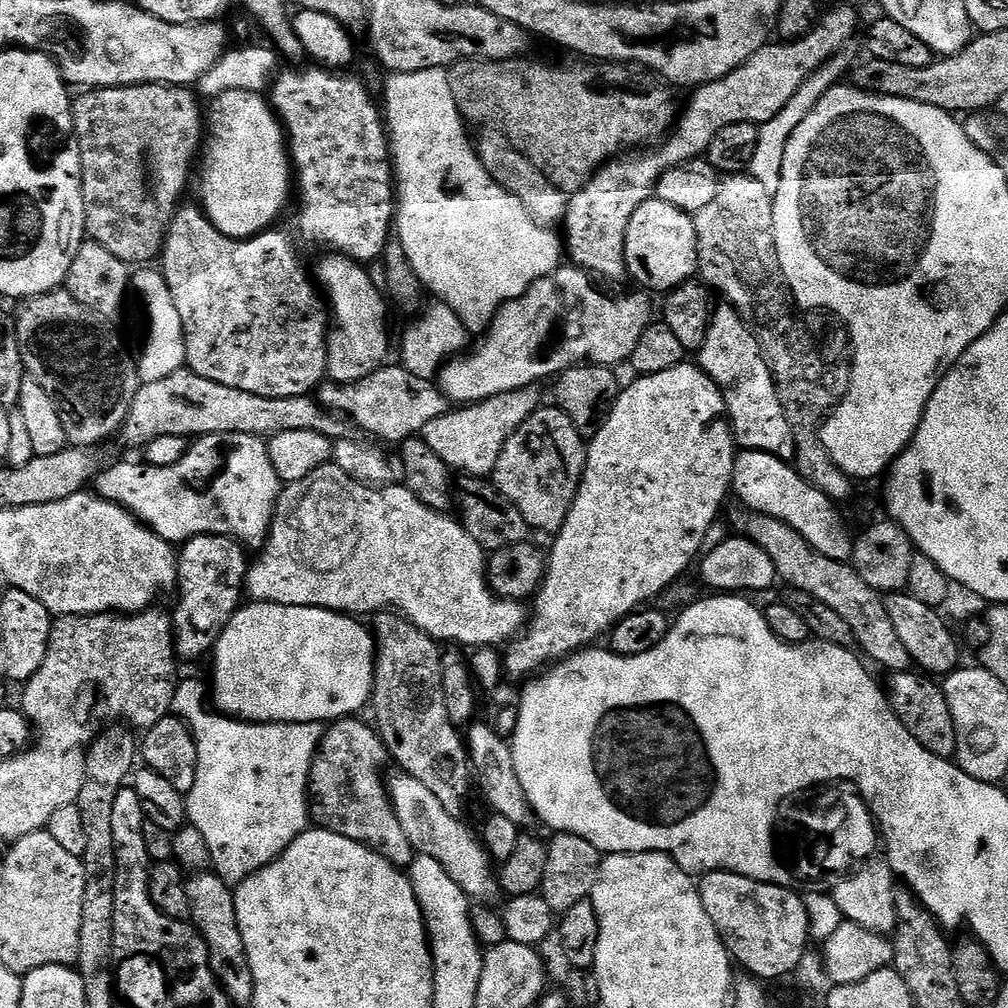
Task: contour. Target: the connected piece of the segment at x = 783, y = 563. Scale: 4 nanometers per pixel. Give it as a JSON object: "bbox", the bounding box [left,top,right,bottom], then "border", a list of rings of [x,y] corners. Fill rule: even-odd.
{"bbox":[739,511,907,657],"border":[[[749,511],[740,520],[739,531],[753,540],[774,562],[774,570],[781,581],[785,580],[792,588],[813,596],[820,606],[834,610],[854,632],[859,644],[859,651],[868,656],[907,657],[903,646],[901,629],[897,621],[892,621],[888,608],[884,605],[885,597],[871,589],[859,576],[851,563],[834,561],[826,558],[811,548],[810,543],[797,530],[776,517],[764,516],[762,513]]]}

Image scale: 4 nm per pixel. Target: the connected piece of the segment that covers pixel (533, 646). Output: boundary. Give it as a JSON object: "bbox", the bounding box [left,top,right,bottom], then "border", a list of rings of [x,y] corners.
{"bbox":[514,362,738,662],"border":[[[683,362],[674,366],[672,369],[664,370],[661,373],[650,374],[649,376],[640,376],[634,379],[632,385],[625,387],[621,391],[620,397],[617,398],[616,404],[612,407],[612,412],[604,420],[603,426],[596,432],[596,435],[591,437],[590,443],[587,445],[586,451],[588,457],[584,463],[584,473],[580,479],[580,488],[576,492],[574,502],[570,506],[570,514],[566,518],[566,522],[560,527],[559,532],[555,533],[554,539],[556,540],[552,544],[552,553],[549,551],[546,556],[546,567],[544,569],[544,583],[540,586],[540,591],[536,593],[534,597],[534,603],[536,603],[536,612],[534,608],[534,615],[527,621],[526,627],[519,636],[515,637],[514,645],[516,644],[516,656],[520,660],[548,660],[547,662],[559,662],[566,656],[572,655],[574,652],[579,652],[591,645],[600,635],[611,633],[612,628],[622,618],[626,618],[631,612],[637,611],[641,606],[647,605],[655,598],[659,592],[664,592],[668,587],[671,589],[673,585],[677,583],[676,579],[687,570],[688,567],[693,567],[694,561],[701,555],[700,547],[702,546],[702,538],[706,538],[706,534],[710,530],[710,526],[717,523],[718,517],[716,516],[720,512],[720,507],[724,504],[724,499],[729,498],[732,492],[732,471],[734,470],[735,458],[738,453],[738,445],[735,440],[732,439],[732,425],[729,424],[727,415],[724,410],[724,396],[720,392],[720,387],[711,380],[707,374],[701,370],[695,363],[689,364],[689,362]]]}

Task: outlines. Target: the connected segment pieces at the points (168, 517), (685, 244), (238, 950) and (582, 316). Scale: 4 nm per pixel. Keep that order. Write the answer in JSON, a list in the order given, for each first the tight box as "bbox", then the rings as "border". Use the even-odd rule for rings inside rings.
[{"bbox":[94,434,282,546],"border":[[[210,434],[193,439],[188,453],[172,466],[154,466],[147,462],[135,464],[124,460],[121,464],[112,464],[95,473],[94,492],[104,500],[122,506],[157,532],[162,539],[173,546],[183,545],[184,541],[195,536],[231,536],[245,546],[263,545],[268,538],[272,525],[272,515],[276,509],[276,499],[280,497],[282,482],[274,470],[274,464],[268,457],[268,445],[256,434]]]},{"bbox":[624,198,699,294],"border":[[[655,198],[642,202],[642,206],[634,210],[626,234],[624,267],[627,275],[632,275],[641,284],[637,284],[641,289],[653,288],[659,294],[667,294],[693,279],[699,266],[696,221],[689,213]]]},{"bbox":[185,878,252,1005],"border":[[[211,878],[185,879],[186,898],[190,902],[190,923],[206,942],[210,958],[210,970],[233,1005],[252,1003],[252,971],[246,958],[246,946],[242,942],[242,930],[238,926],[238,910],[234,910],[235,891],[225,880]]]},{"bbox":[438,266,653,406],"border":[[[575,266],[555,268],[549,276],[534,282],[534,286],[526,290],[522,298],[514,298],[496,311],[496,317],[488,331],[483,333],[481,340],[484,341],[476,349],[473,347],[467,354],[449,360],[440,369],[438,385],[441,391],[453,405],[463,406],[498,394],[506,394],[510,390],[539,385],[539,380],[544,380],[547,376],[555,378],[573,364],[587,362],[617,366],[623,360],[624,363],[631,361],[643,331],[653,323],[652,304],[644,297],[647,295],[643,291],[635,290],[629,296],[612,297],[607,296],[595,282],[597,283],[583,268]]]}]

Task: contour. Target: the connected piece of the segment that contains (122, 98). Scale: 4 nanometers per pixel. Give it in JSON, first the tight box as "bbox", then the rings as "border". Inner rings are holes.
{"bbox":[72,83,206,266],"border":[[[161,83],[127,84],[124,88],[84,90],[73,99],[72,121],[82,158],[87,235],[130,266],[147,265],[161,255],[172,217],[188,188],[192,159],[201,155],[206,120],[192,92],[191,87]]]}

